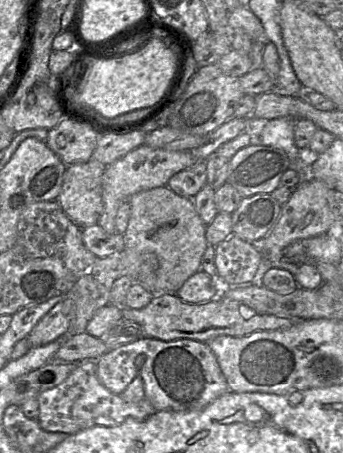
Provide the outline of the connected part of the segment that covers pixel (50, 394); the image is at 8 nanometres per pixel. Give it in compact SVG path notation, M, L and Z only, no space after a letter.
M95 361L78 362L67 378L59 385L41 392L37 396L41 428L47 432L61 432L67 435L95 425L116 426L128 420L144 420L157 412L147 398L138 402L126 402L119 394L112 393L98 379Z

